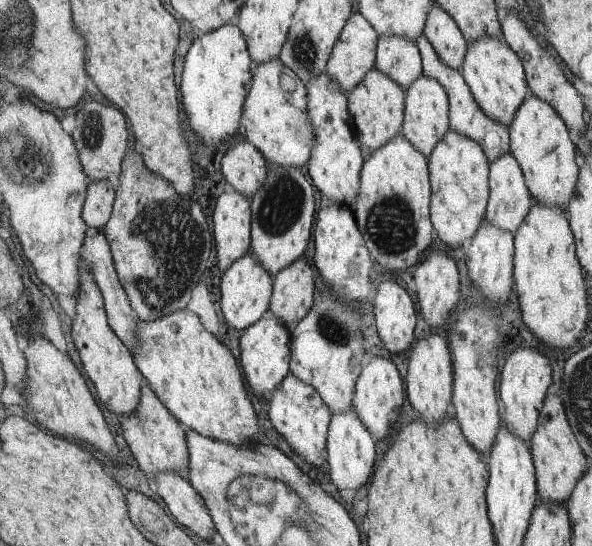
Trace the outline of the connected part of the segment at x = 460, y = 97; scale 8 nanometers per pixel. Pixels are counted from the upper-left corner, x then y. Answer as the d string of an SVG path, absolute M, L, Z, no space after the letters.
M424 34L415 42L418 44L422 56L422 75L438 80L439 83L446 88L450 102L450 130L457 132L459 135L467 136L469 139L475 140L482 146L486 158L491 161L501 158L503 154L509 153L509 127L504 126L498 121L492 120L490 116L479 107L465 77L460 72L451 69L439 59L438 52L434 50L432 43L424 36Z

